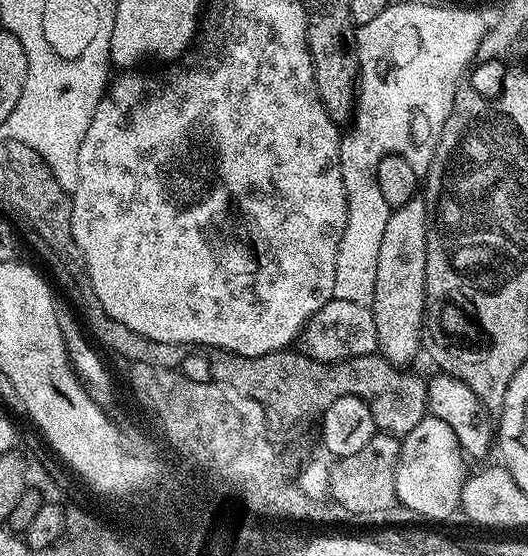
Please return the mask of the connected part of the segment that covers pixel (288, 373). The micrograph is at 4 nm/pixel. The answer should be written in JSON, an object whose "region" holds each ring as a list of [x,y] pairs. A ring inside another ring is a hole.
{"region":[[[213,349],[208,354],[208,359],[212,365],[212,377],[221,386],[234,388],[242,396],[254,400],[264,410],[269,419],[272,418],[280,425],[281,431],[288,431],[293,422],[299,422],[303,418],[309,421],[319,419],[334,400],[349,394],[355,398],[360,398],[367,402],[370,408],[370,416],[374,416],[374,424],[377,431],[385,434],[395,434],[403,436],[409,434],[419,422],[428,414],[428,384],[422,377],[411,374],[413,371],[408,368],[401,368],[390,364],[386,359],[380,357],[379,353],[358,356],[345,362],[337,362],[333,365],[324,365],[310,359],[304,353],[295,349],[275,350],[266,356],[254,356],[246,358],[231,354],[225,350]]]}

